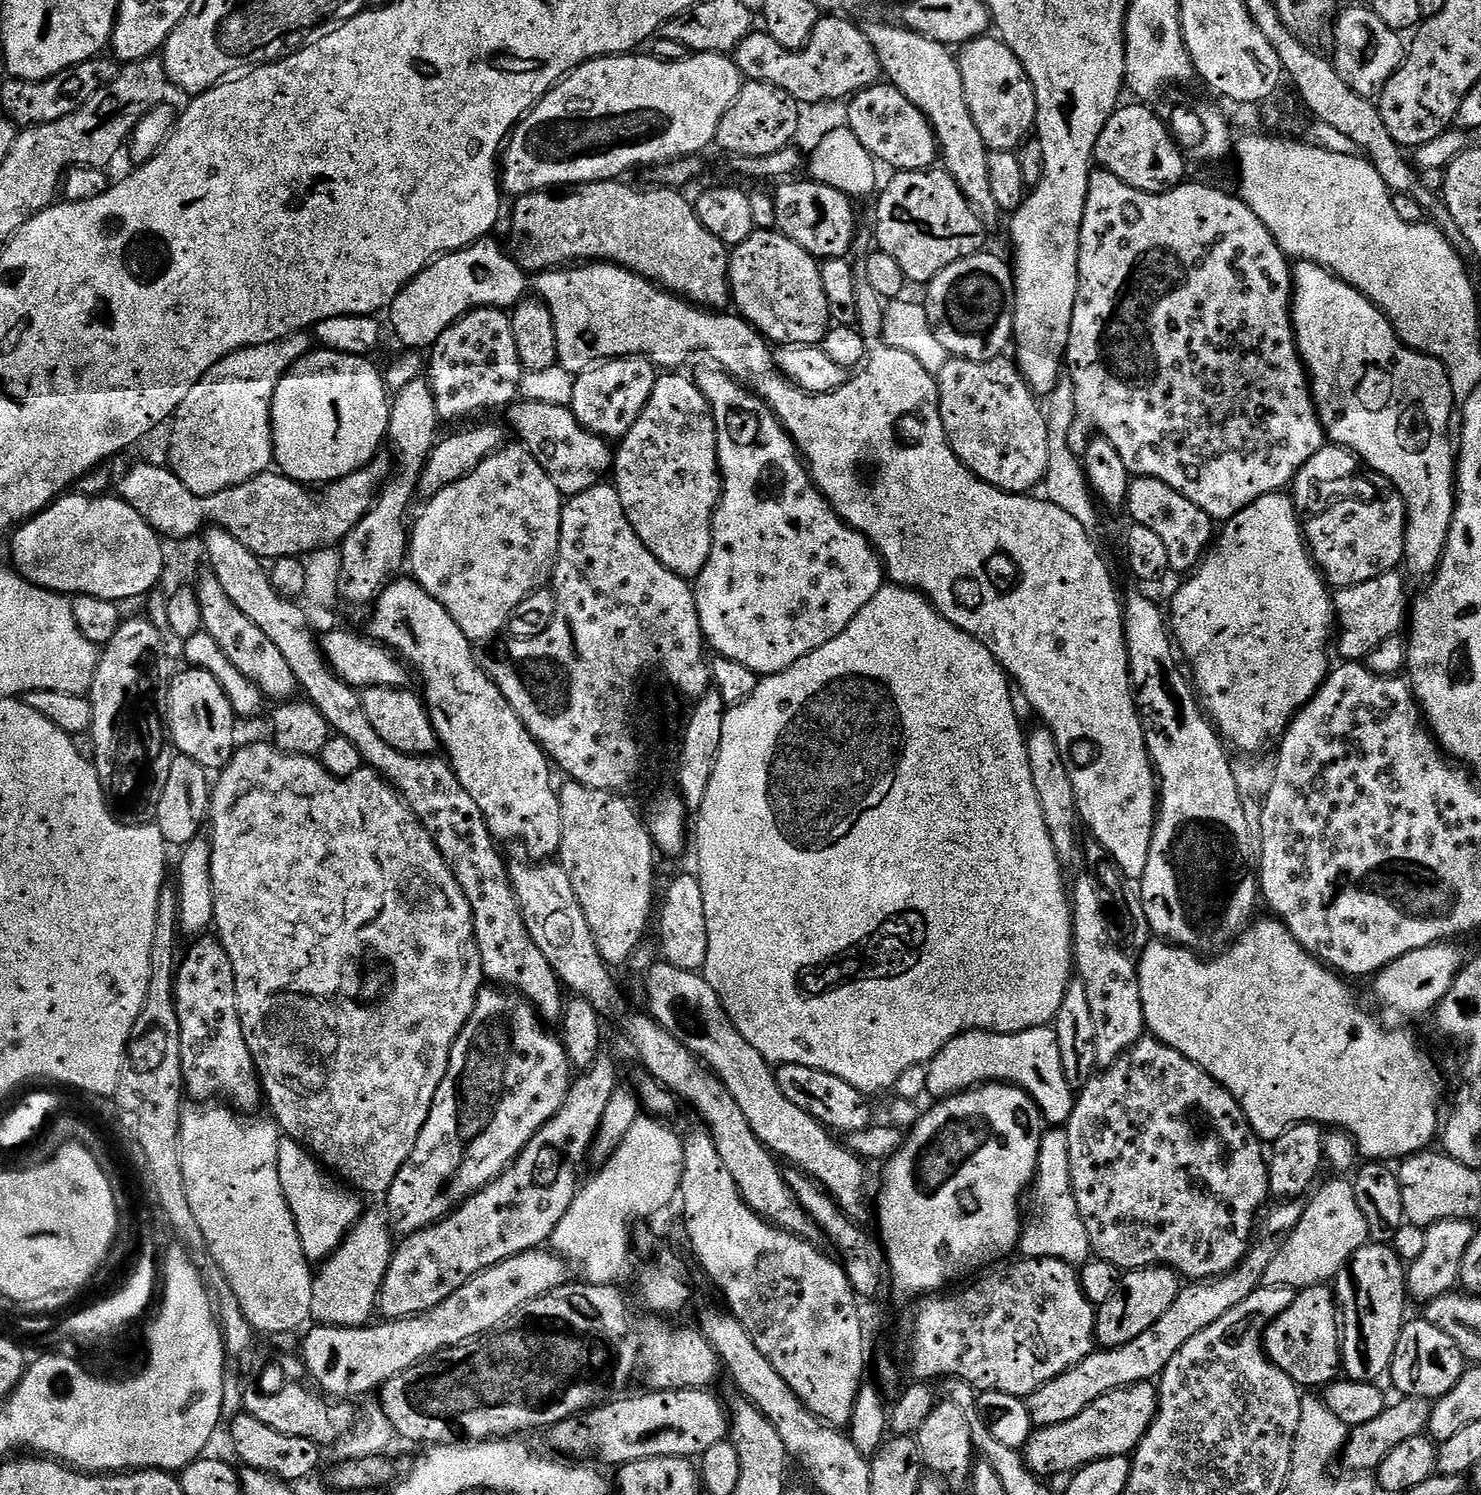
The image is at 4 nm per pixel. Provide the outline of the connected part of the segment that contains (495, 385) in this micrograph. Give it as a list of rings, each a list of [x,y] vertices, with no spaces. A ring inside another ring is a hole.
[[[481,306],[465,312],[431,345],[431,352],[431,379],[441,421],[460,420],[487,408],[504,410],[517,399],[516,387],[520,384],[522,369],[507,311]]]

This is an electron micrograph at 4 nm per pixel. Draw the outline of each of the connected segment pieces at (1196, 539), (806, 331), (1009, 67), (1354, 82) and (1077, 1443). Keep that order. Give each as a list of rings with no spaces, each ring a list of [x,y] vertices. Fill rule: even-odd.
[[[1133,479],[1128,485],[1126,510],[1132,514],[1131,519],[1135,523],[1145,524],[1150,530],[1154,530],[1154,534],[1158,534],[1158,538],[1162,538],[1162,542],[1166,542],[1173,573],[1191,573],[1203,561],[1213,543],[1213,517],[1205,514],[1198,506],[1194,506],[1194,502],[1187,500],[1181,492],[1176,492],[1160,480]]]
[[[753,231],[752,235],[740,244],[735,245],[734,251],[730,256],[730,292],[734,297],[734,304],[737,304],[739,315],[743,317],[747,323],[755,326],[769,341],[776,342],[788,341],[794,344],[810,344],[813,346],[819,345],[824,337],[830,331],[830,303],[827,298],[826,290],[823,288],[823,278],[820,277],[821,265],[818,263],[817,257],[812,256],[800,244],[793,242],[789,236],[781,234],[779,231]]]
[[[999,38],[988,39],[971,39],[959,49],[962,90],[984,145],[992,152],[1010,152],[1019,149],[1033,135],[1036,126],[1036,90],[1022,62],[1008,45]]]
[[[1371,7],[1348,8],[1343,12],[1344,9],[1334,20],[1334,28],[1336,24],[1336,56],[1331,57],[1332,65],[1335,66],[1342,82],[1346,82],[1346,86],[1350,86],[1350,90],[1354,90],[1359,96],[1379,97],[1381,90],[1386,86],[1386,82],[1390,82],[1393,74],[1404,64],[1406,55],[1405,37],[1394,31],[1390,26],[1386,26],[1386,22],[1382,22],[1382,18],[1378,13],[1372,11]]]
[[[1118,1390],[1113,1395],[1109,1394],[1101,1399],[1100,1407],[1102,1406],[1102,1412],[1106,1415],[1101,1426],[1094,1418],[1096,1410],[1091,1405],[1063,1424],[1035,1429],[1024,1450],[1024,1457],[1031,1471],[1041,1478],[1066,1472],[1070,1474],[1098,1459],[1127,1455],[1135,1451],[1142,1440],[1142,1428],[1149,1425],[1150,1420],[1147,1419],[1152,1412],[1148,1407],[1138,1404],[1132,1404],[1126,1408],[1125,1394],[1127,1394],[1125,1391]],[[1099,1428],[1102,1440],[1094,1442],[1094,1433]]]

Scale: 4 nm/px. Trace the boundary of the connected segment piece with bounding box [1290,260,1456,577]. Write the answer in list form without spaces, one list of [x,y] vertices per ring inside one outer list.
[[[1300,260],[1294,268],[1294,295],[1290,300],[1292,313],[1292,325],[1296,338],[1296,346],[1300,353],[1300,359],[1310,377],[1312,398],[1316,401],[1316,412],[1320,415],[1320,421],[1324,427],[1327,439],[1341,448],[1348,448],[1356,453],[1361,461],[1364,460],[1380,476],[1385,476],[1393,484],[1395,491],[1404,501],[1404,511],[1408,514],[1408,529],[1404,535],[1404,559],[1406,568],[1409,568],[1416,576],[1431,577],[1440,567],[1440,560],[1444,556],[1444,548],[1448,544],[1448,532],[1452,528],[1452,514],[1456,506],[1454,495],[1454,444],[1448,441],[1448,427],[1452,424],[1452,384],[1448,381],[1448,373],[1443,364],[1433,360],[1431,356],[1425,356],[1423,352],[1416,352],[1413,348],[1405,346],[1396,330],[1384,313],[1373,300],[1369,300],[1363,292],[1359,292],[1352,284],[1341,280],[1335,272],[1316,264],[1313,260]]]

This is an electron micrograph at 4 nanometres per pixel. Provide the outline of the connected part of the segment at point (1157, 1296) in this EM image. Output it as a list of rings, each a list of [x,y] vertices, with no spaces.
[[[1153,1266],[1143,1270],[1132,1270],[1123,1277],[1119,1292],[1111,1300],[1099,1305],[1096,1318],[1096,1339],[1105,1349],[1116,1349],[1128,1344],[1142,1335],[1144,1331],[1150,1331],[1160,1318],[1176,1300],[1182,1289],[1182,1282],[1171,1272],[1168,1266]]]

